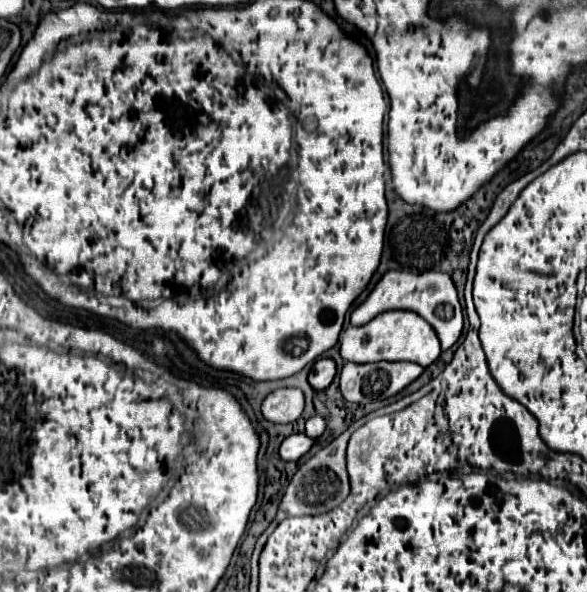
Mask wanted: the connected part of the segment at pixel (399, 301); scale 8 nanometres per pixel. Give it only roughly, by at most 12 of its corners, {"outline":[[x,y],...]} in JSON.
{"outline":[[388,271],[350,325],[414,311],[442,351],[462,335],[456,287],[440,271]]}

